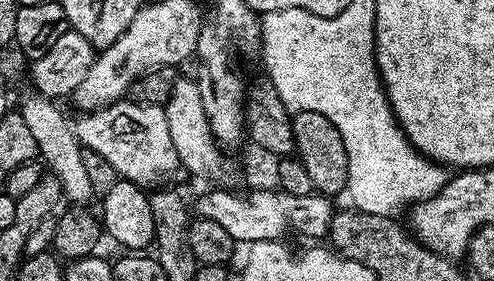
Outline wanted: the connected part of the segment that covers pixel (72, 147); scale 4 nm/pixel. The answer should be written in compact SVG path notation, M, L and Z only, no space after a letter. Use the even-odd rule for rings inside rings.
M34 91L20 105L17 105L17 112L25 119L33 139L37 139L39 157L42 164L50 171L50 174L57 178L63 188L63 196L71 203L87 203L87 200L96 196L93 186L89 183L88 174L84 170L82 153L84 148L75 138L75 130L72 122L58 109L56 102L50 97L42 97Z

